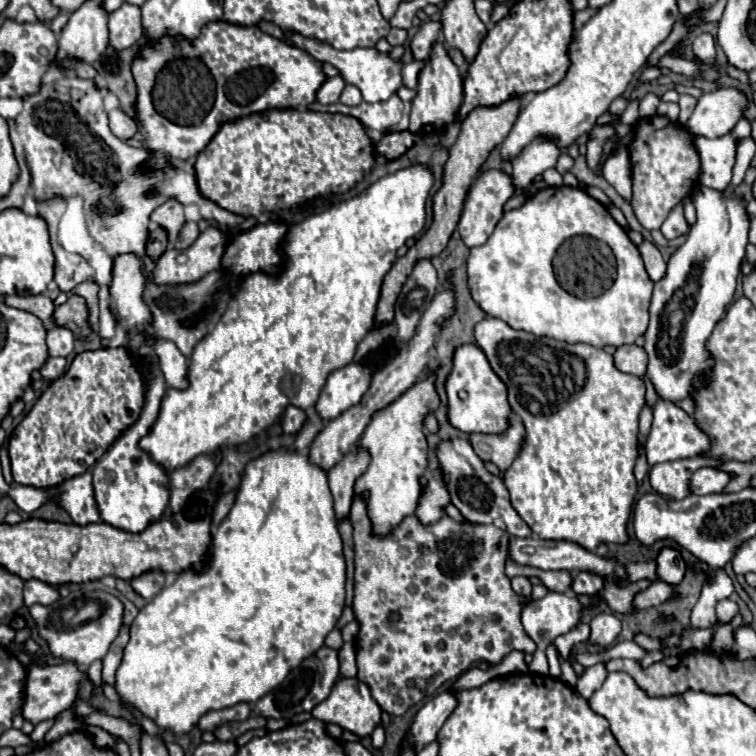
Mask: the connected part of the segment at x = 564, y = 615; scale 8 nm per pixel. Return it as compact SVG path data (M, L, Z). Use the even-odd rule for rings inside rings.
M548 592L542 600L532 600L524 610L522 610L522 624L524 624L524 630L526 634L536 642L538 650L533 654L533 660L528 666L530 672L534 674L540 674L540 676L549 675L549 665L546 658L546 646L562 636L562 634L568 634L572 628L578 626L580 618L582 618L582 604L580 600L574 596L574 594L560 594L560 592Z

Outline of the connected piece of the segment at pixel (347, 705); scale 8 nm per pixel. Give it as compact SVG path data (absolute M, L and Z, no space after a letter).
M340 678L332 694L312 710L312 716L326 724L340 724L358 736L370 736L380 722L382 708L372 700L364 682L358 678Z

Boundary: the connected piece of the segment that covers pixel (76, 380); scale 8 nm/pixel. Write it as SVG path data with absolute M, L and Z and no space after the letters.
M126 348L82 352L68 372L54 380L34 408L14 428L8 442L16 484L48 488L84 474L140 416L144 404L142 366Z

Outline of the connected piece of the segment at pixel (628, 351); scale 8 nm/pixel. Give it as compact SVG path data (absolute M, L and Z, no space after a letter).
M636 344L620 346L614 354L614 362L622 372L628 372L634 376L646 376L648 356L642 346L636 346Z

